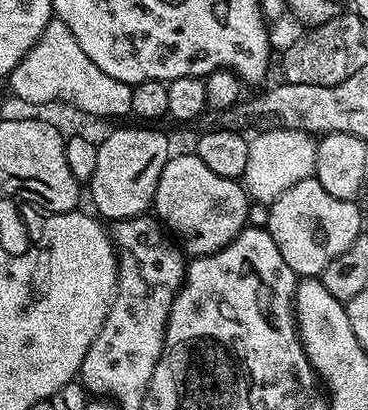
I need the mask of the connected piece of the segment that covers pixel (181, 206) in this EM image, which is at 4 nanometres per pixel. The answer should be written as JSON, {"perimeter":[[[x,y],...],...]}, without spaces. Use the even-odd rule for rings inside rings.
{"perimeter":[[[177,153],[168,158],[158,180],[153,211],[158,220],[174,234],[183,251],[188,256],[196,258],[216,253],[221,247],[227,246],[243,228],[246,228],[249,207],[251,201],[246,188],[238,180],[214,174],[194,153],[188,155]]]}

